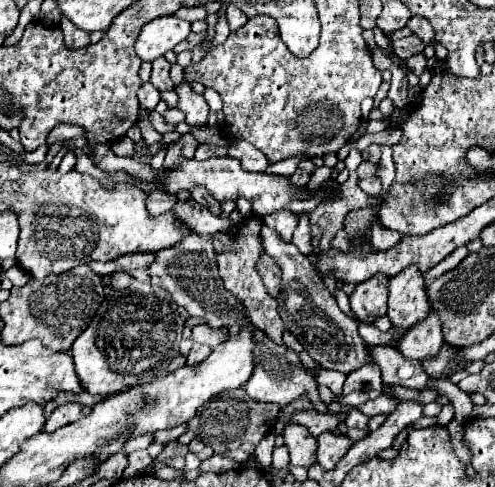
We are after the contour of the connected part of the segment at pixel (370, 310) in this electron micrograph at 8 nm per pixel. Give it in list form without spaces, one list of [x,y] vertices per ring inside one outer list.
[[[372,276],[356,286],[356,290],[350,294],[350,308],[356,320],[372,324],[376,318],[386,314],[386,284],[386,276]]]

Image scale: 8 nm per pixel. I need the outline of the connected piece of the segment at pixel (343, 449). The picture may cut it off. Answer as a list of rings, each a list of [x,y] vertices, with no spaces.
[[[324,432],[318,438],[318,464],[324,470],[332,470],[336,462],[350,450],[354,444],[350,438],[346,438],[340,432]]]

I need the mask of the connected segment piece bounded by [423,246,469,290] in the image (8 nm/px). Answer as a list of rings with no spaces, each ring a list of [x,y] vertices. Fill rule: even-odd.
[[[466,246],[457,248],[454,252],[448,255],[443,261],[431,268],[424,276],[424,287],[432,282],[432,280],[438,278],[442,274],[456,268],[460,262],[469,255],[469,251]]]

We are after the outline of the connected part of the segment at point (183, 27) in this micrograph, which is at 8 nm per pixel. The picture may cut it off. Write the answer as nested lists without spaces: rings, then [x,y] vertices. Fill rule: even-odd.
[[[162,16],[146,24],[136,40],[136,54],[152,62],[158,56],[164,56],[178,42],[182,42],[190,34],[190,24],[186,20],[178,20],[176,16]]]

